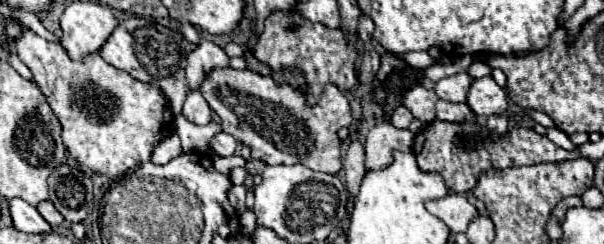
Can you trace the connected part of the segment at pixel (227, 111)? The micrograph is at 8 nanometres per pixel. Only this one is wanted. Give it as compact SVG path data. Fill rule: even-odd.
M224 68L212 70L202 82L200 92L222 122L198 126L188 122L184 116L178 116L176 132L185 153L204 153L208 140L226 130L250 148L254 160L262 160L264 164L304 164L310 170L326 174L338 174L342 170L338 130L352 124L352 110L344 92L340 92L334 84L326 84L320 100L314 106L308 106L306 94L302 94L296 86L276 84L270 76L262 76L252 70Z

